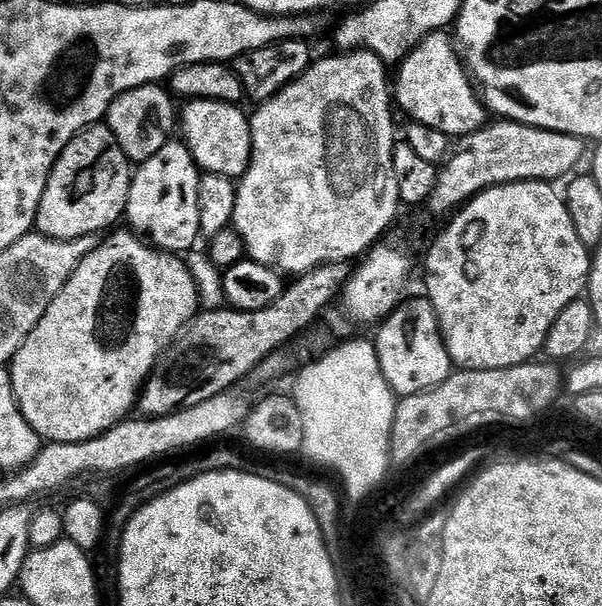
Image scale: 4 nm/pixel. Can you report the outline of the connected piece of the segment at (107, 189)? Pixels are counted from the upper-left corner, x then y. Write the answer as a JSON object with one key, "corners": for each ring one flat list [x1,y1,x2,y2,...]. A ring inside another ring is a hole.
{"corners":[[98,123,84,129,59,155,51,175,47,179,47,187,43,191,43,199,37,212,36,232,50,237,53,241,70,241,80,237,93,237,97,233,104,234,112,230,117,220,126,216,128,193,131,191,134,170,115,135,109,130,108,124]]}

